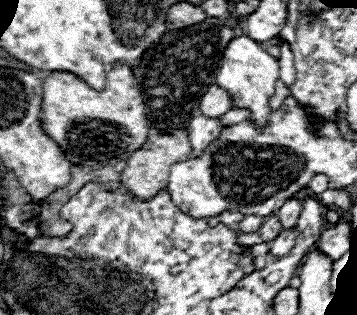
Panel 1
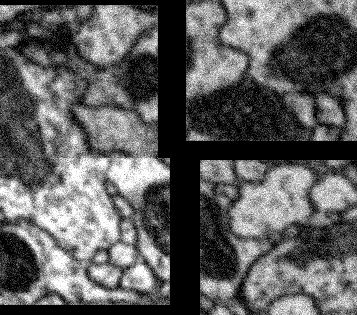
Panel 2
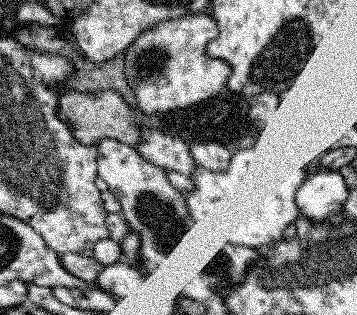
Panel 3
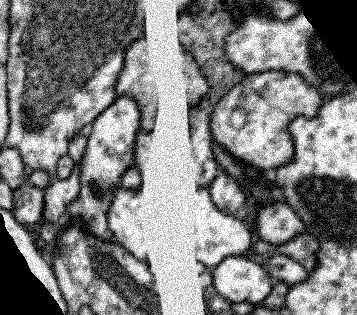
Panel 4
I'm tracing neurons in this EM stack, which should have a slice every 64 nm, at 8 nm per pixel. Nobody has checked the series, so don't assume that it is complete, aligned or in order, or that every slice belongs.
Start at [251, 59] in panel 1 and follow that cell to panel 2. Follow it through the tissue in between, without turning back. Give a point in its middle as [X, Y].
[264, 210]

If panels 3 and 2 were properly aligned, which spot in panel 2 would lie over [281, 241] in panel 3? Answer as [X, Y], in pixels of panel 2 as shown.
[280, 232]

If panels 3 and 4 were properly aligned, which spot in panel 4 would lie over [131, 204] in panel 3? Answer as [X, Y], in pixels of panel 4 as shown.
[88, 169]

